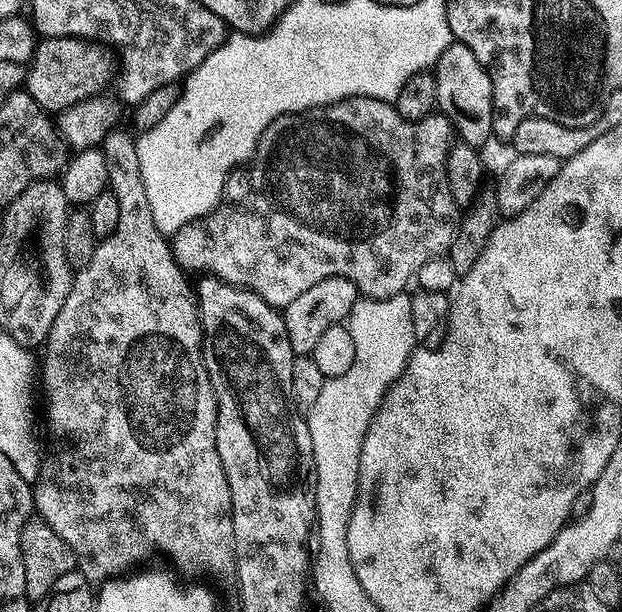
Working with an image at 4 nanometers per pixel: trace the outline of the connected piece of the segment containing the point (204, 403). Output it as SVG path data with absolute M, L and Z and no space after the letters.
M114 127L110 129L105 138L101 140L100 149L103 151L103 159L107 159L107 175L109 176L110 191L115 195L115 199L119 199L119 224L116 225L115 231L109 237L102 237L97 242L95 247L95 255L91 255L91 263L87 263L87 267L76 270L73 286L67 295L67 299L63 303L63 307L59 307L59 315L55 315L55 323L51 323L51 331L49 338L46 339L43 352L45 352L45 393L49 399L49 429L53 432L53 437L57 440L57 450L50 455L49 458L44 458L41 466L41 472L37 474L35 484L32 486L33 503L35 513L40 520L48 523L51 531L55 531L55 535L59 535L67 543L67 547L71 547L71 551L75 551L77 556L77 569L84 575L88 581L94 583L104 583L114 577L124 574L130 570L133 564L141 557L141 552L144 549L149 549L154 545L157 549L162 549L165 553L170 553L175 560L181 565L187 565L191 569L233 569L233 512L231 511L231 487L227 483L227 475L223 475L223 463L219 459L219 451L217 450L217 400L213 394L213 388L209 382L209 376L205 370L205 360L201 358L201 314L197 312L197 298L195 296L194 286L189 285L186 270L182 269L181 265L173 257L173 247L170 238L166 234L159 231L159 227L155 227L155 219L151 219L151 202L147 200L147 190L143 187L143 171L139 167L139 151L137 150L137 137L134 136L128 128L120 129Z

